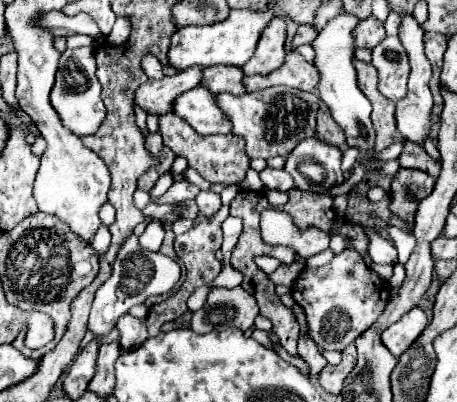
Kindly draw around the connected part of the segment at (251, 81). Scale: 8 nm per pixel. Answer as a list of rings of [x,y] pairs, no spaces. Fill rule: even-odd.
[[[288,52],[284,64],[278,70],[266,74],[266,76],[244,76],[242,82],[246,86],[246,92],[264,90],[270,86],[280,86],[280,84],[312,92],[318,84],[318,72],[298,52]]]

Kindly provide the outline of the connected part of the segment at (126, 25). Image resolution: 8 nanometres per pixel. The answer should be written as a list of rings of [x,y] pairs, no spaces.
[[[126,16],[117,17],[111,33],[107,37],[107,44],[120,45],[130,36],[131,24]]]

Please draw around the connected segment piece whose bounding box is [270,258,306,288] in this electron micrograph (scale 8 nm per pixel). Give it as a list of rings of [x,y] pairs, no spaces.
[[[298,258],[298,260],[292,262],[292,264],[282,264],[276,272],[270,274],[270,280],[272,280],[274,284],[284,284],[284,286],[292,288],[294,280],[296,280],[298,274],[304,270],[304,262],[306,262],[304,258]]]

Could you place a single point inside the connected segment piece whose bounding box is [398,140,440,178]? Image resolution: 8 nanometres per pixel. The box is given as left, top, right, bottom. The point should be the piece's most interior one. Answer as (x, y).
(412, 156)

